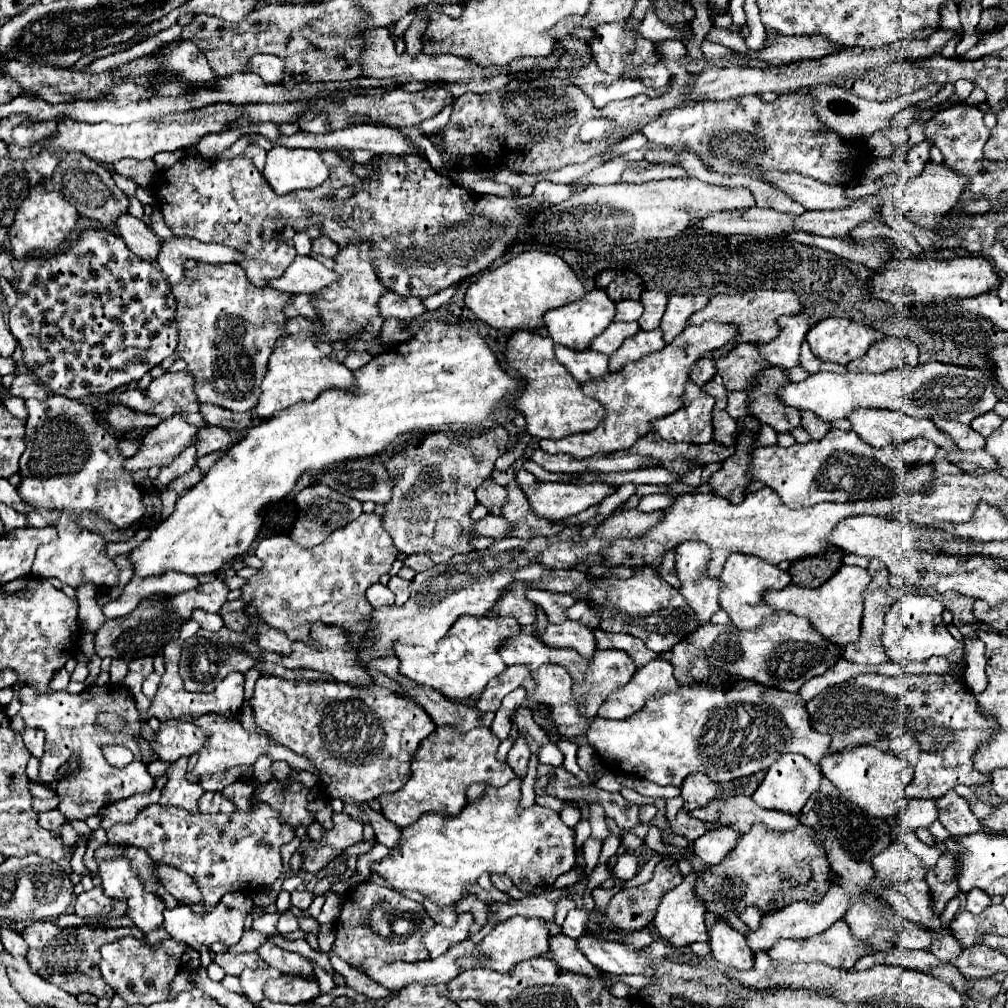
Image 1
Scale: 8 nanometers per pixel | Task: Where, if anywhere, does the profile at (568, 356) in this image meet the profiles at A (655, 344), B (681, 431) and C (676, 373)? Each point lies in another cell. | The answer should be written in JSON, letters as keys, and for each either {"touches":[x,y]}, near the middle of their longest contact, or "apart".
{"A":{"touches":[609,364]},"B":"apart","C":{"touches":[597,380]}}

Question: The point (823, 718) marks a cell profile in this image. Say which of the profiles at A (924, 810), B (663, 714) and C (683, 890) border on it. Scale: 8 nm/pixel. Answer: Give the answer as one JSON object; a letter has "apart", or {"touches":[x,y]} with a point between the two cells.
{"A":{"touches":[922,799]},"B":{"touches":[817,731]},"C":"apart"}

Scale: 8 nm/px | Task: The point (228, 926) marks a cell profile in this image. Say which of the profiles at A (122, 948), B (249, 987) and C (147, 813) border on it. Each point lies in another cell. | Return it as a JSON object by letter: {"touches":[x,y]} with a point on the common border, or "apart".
{"A":{"touches":[181,941]},"B":"apart","C":{"touches":[228,893]}}

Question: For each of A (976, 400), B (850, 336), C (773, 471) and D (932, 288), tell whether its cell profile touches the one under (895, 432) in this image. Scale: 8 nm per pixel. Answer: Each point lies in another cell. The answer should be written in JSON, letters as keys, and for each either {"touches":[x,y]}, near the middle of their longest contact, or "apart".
{"A":{"touches":[891,409]},"B":"apart","C":{"touches":[871,445]},"D":"apart"}

